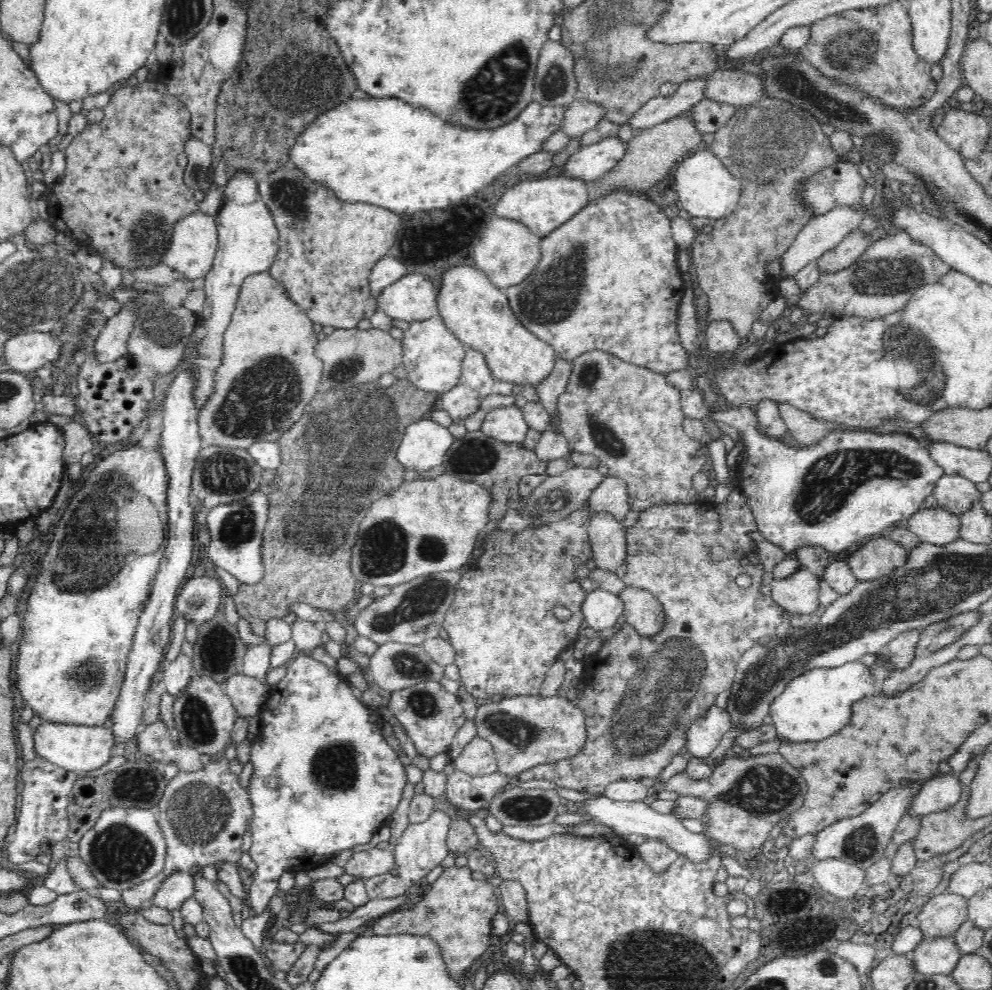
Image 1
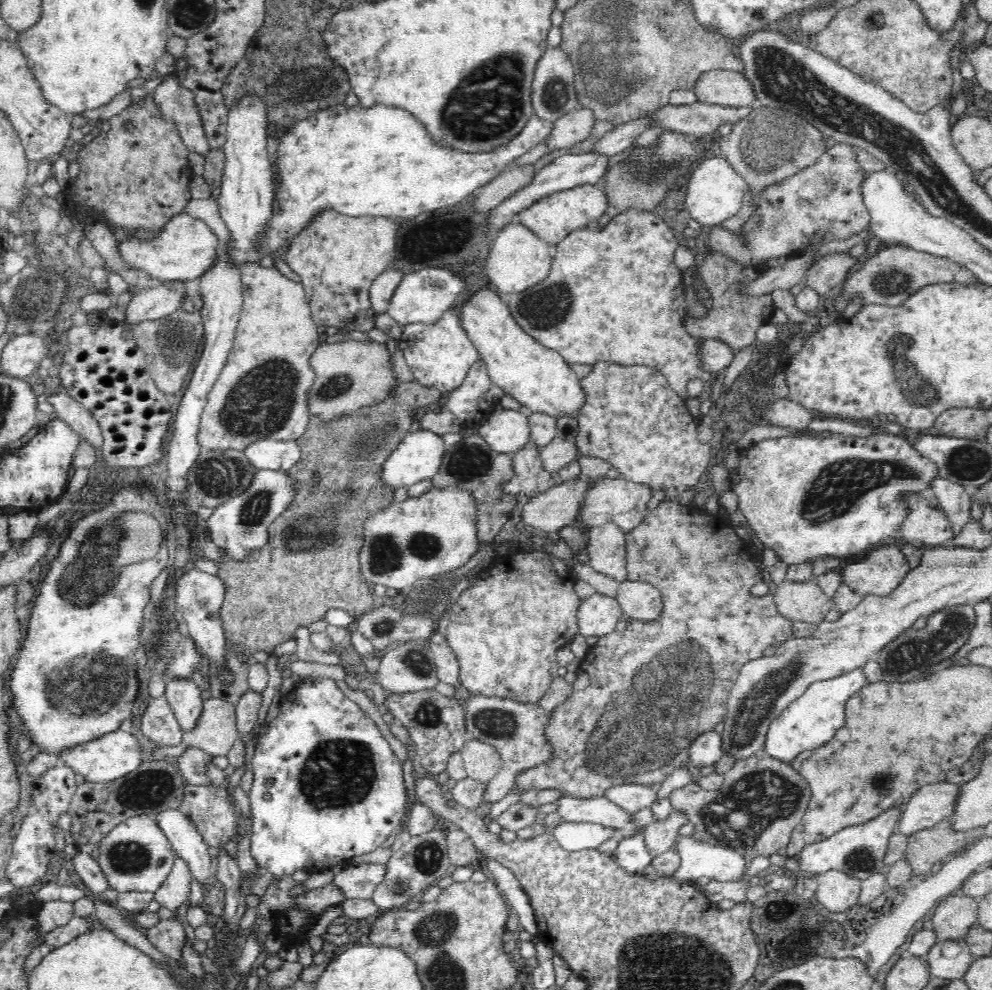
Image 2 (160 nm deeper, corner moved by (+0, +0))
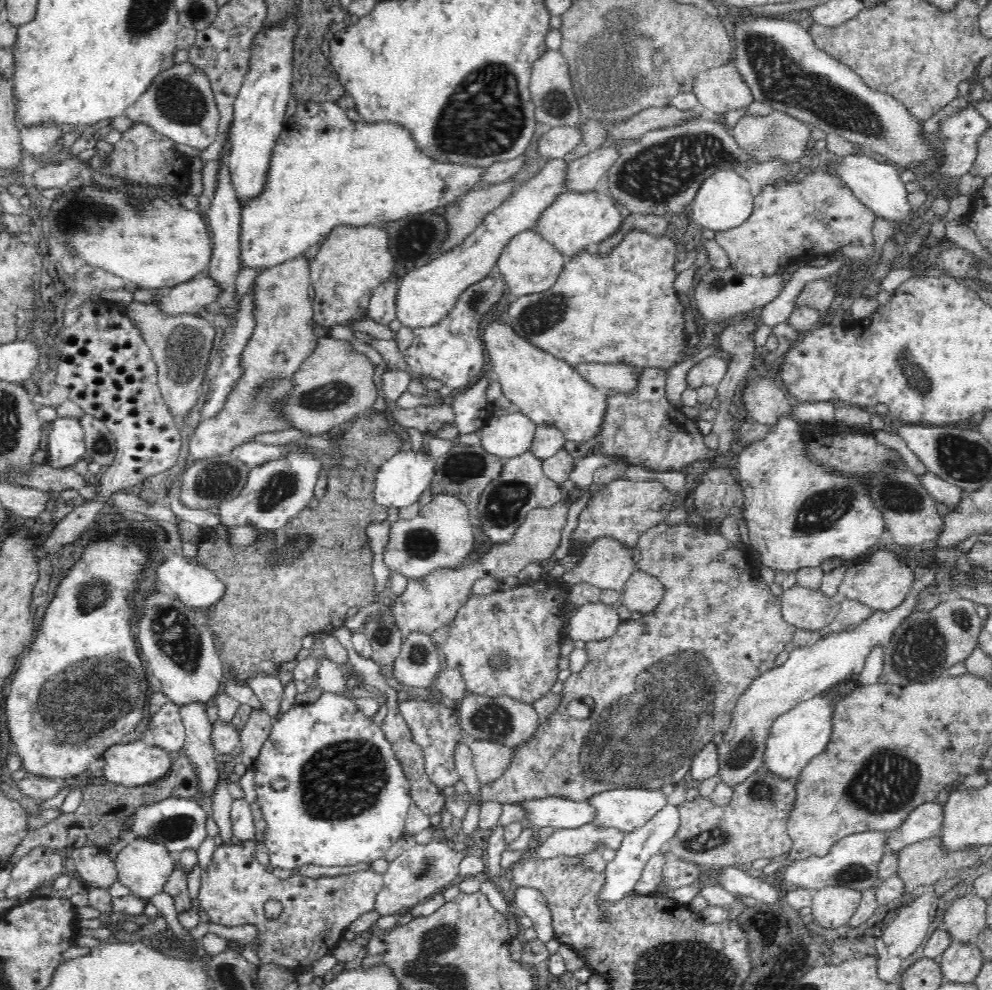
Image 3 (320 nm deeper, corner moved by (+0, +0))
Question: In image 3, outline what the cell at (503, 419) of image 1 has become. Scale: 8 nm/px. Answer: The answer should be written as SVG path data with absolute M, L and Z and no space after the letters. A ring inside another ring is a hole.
M496 412L478 435L486 451L507 460L530 450L535 425L525 414Z

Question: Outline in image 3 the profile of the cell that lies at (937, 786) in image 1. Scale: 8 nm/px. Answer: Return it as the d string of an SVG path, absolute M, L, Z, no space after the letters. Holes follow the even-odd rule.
M936 799L922 801L893 830L888 832L886 847L900 852L912 842L920 842L940 834L944 822L944 805Z

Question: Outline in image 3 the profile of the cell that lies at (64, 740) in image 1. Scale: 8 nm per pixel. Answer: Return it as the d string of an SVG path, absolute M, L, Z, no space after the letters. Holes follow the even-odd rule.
M142 740L128 744L112 743L100 754L102 782L118 786L136 786L160 778L168 769L171 758L157 746L148 746Z

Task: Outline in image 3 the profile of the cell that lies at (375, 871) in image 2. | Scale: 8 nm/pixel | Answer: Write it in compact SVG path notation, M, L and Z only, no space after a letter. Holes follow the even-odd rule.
M254 839L252 841L240 842L242 845L230 844L228 846L220 846L214 851L214 856L210 866L201 872L201 884L196 899L196 906L199 906L204 909L204 912L208 914L208 918L212 923L221 924L222 926L238 926L244 924L252 924L258 928L258 935L256 936L255 942L252 947L258 957L260 957L260 964L278 964L283 965L284 968L289 969L293 972L305 972L308 968L312 968L312 964L322 958L324 954L330 954L334 950L334 946L340 942L342 935L346 930L348 930L349 924L359 915L369 910L375 908L375 898L378 894L378 891L383 887L383 874L377 873L376 871L370 870L358 870L357 872L352 872L352 874L340 874L338 876L329 877L328 873L325 871L318 872L314 876L307 877L306 875L300 875L299 873L296 876L292 876L288 879L280 879L275 877L273 869L262 865L256 857L256 846L257 841ZM268 899L276 899L280 904L282 904L282 913L278 918L270 920L268 916L264 915L264 903Z

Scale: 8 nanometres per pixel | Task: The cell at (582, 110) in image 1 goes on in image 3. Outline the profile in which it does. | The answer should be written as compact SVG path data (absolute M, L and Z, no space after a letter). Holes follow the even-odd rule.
M582 120L578 124L552 127L538 138L538 153L543 160L563 158L582 141Z

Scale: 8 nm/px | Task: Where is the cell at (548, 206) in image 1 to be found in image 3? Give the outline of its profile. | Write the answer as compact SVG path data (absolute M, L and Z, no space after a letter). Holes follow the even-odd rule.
M596 189L567 190L538 216L534 230L567 258L580 249L596 248L600 241L620 228L620 224L622 216L609 194L602 194Z

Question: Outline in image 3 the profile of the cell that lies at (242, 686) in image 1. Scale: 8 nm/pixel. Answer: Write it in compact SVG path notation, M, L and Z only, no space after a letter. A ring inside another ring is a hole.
M252 708L244 726L239 730L241 740L241 762L246 768L252 769L253 760L256 758L262 742L270 732L270 713L262 708Z

